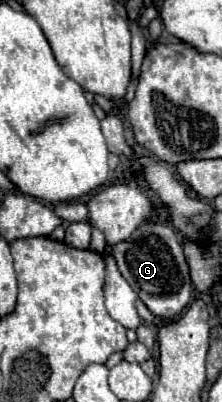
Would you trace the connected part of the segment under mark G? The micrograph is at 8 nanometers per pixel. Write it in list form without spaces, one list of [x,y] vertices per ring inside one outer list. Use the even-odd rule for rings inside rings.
[[[143,224],[141,228],[137,228],[137,232],[133,232],[133,236],[129,236],[129,240],[117,244],[113,256],[127,284],[137,292],[137,296],[155,316],[163,320],[173,320],[185,312],[185,308],[191,302],[193,286],[189,278],[189,266],[183,256],[181,238],[177,236],[171,224]]]

